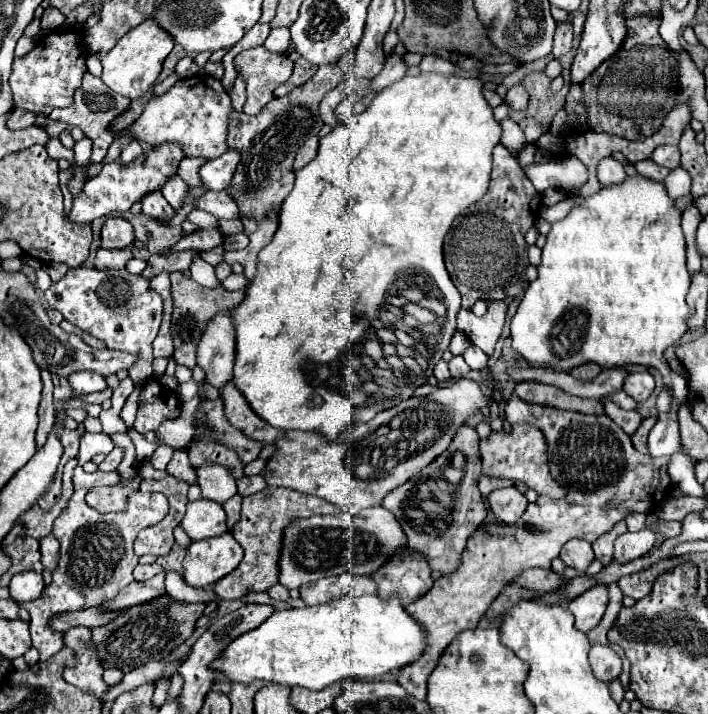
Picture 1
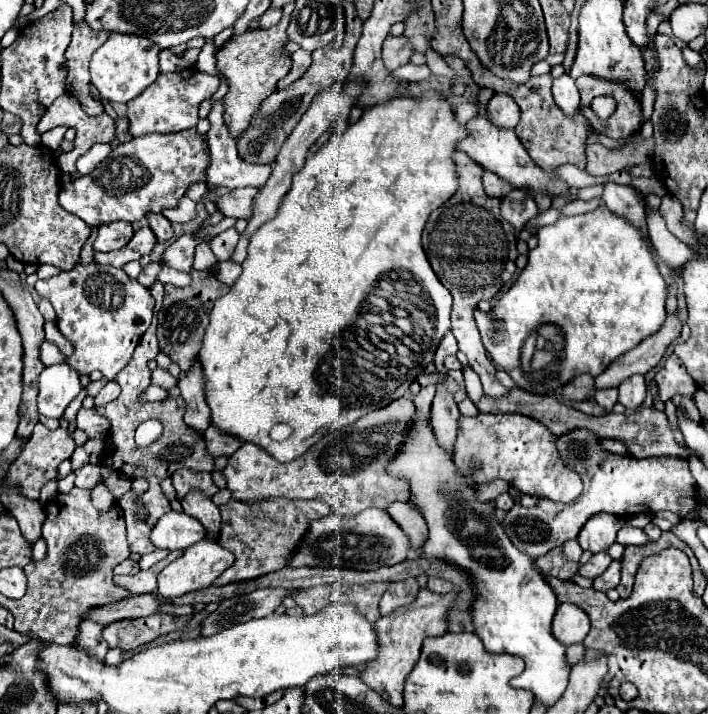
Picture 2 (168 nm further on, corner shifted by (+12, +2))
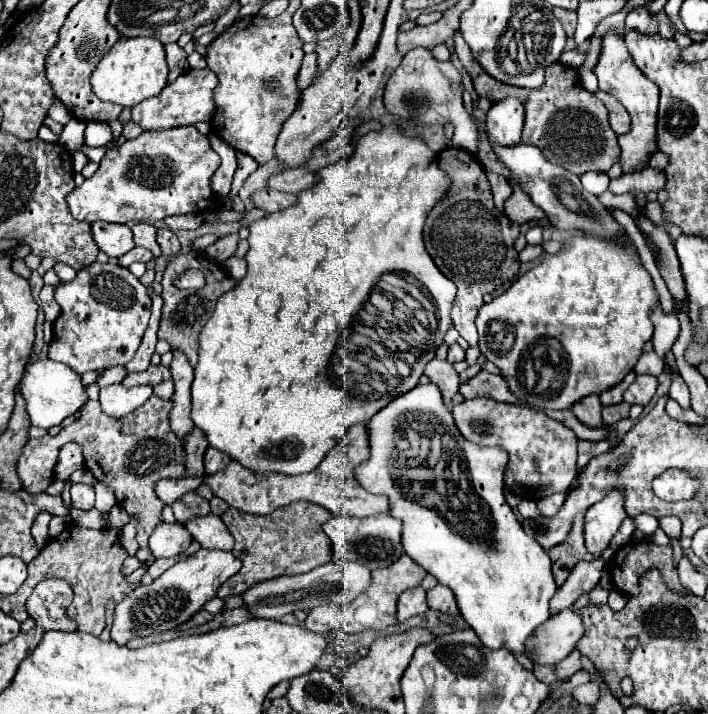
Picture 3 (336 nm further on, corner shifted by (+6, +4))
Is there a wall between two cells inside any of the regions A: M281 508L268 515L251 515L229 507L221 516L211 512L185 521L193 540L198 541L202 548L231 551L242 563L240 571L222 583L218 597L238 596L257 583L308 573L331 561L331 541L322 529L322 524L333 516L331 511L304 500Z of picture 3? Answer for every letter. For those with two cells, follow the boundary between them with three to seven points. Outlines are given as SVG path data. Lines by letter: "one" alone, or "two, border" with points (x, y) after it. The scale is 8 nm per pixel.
A: two, border (221, 516), (221, 520), (234, 540), (231, 550)

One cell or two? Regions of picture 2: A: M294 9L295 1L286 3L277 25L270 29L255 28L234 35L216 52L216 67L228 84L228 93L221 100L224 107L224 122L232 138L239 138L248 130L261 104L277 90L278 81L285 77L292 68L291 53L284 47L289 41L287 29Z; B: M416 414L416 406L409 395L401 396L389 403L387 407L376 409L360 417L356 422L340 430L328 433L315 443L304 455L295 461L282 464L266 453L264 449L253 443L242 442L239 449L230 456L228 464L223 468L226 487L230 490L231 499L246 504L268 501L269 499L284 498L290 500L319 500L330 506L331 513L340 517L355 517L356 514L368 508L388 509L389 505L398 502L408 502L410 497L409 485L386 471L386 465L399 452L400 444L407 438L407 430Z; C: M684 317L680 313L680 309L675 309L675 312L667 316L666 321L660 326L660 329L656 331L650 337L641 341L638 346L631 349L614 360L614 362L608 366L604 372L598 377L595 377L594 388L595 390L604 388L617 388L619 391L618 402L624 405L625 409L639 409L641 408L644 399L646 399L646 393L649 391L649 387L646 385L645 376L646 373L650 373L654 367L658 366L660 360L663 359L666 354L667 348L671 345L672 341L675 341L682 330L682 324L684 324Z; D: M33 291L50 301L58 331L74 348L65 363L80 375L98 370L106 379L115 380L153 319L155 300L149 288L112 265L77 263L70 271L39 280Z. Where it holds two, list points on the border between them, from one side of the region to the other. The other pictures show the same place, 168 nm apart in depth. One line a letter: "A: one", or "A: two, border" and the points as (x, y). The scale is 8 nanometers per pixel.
A: one
B: one
C: two, border (643, 375), (641, 373), (632, 374), (616, 387)
D: one

